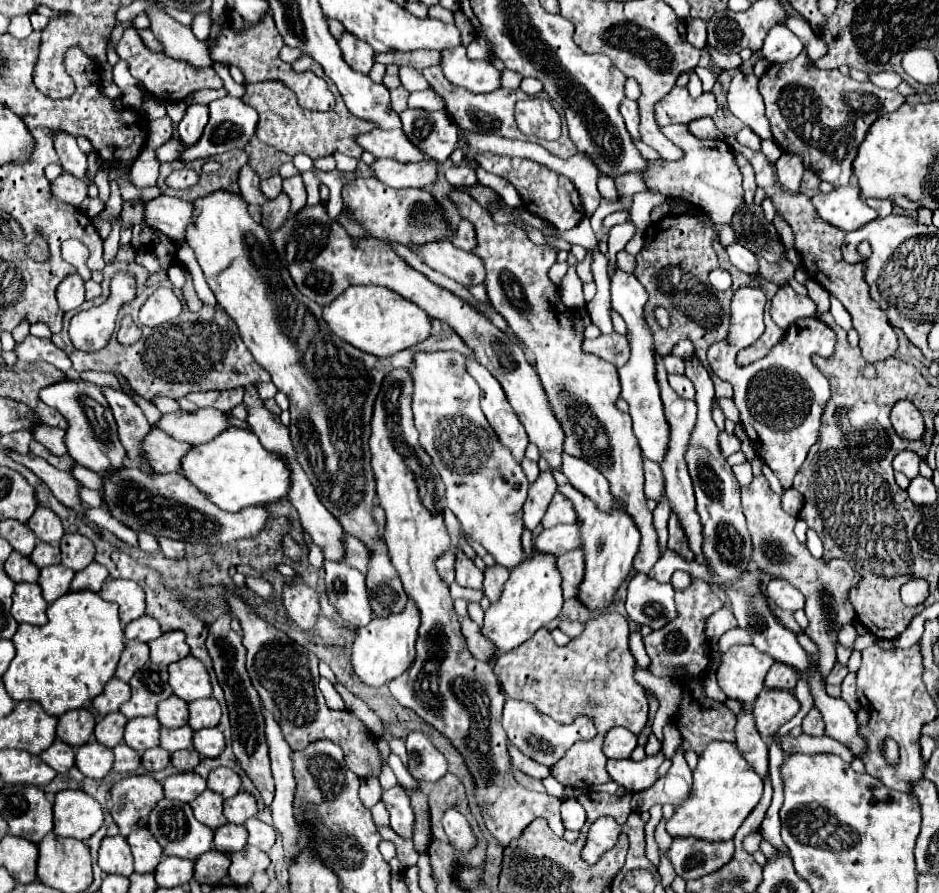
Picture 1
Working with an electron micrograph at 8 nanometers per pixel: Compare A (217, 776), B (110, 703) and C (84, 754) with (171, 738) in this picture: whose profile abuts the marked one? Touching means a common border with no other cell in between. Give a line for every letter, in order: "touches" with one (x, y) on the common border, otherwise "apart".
A: apart
B: apart
C: apart

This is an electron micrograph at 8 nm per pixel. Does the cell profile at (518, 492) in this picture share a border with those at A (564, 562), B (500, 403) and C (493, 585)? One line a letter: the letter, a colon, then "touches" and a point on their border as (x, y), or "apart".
A: apart
B: touches (486, 416)
C: touches (503, 566)

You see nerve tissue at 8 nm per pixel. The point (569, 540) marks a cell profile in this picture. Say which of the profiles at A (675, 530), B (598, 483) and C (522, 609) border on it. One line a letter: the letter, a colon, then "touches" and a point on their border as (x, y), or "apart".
A: apart
B: apart
C: touches (546, 553)

